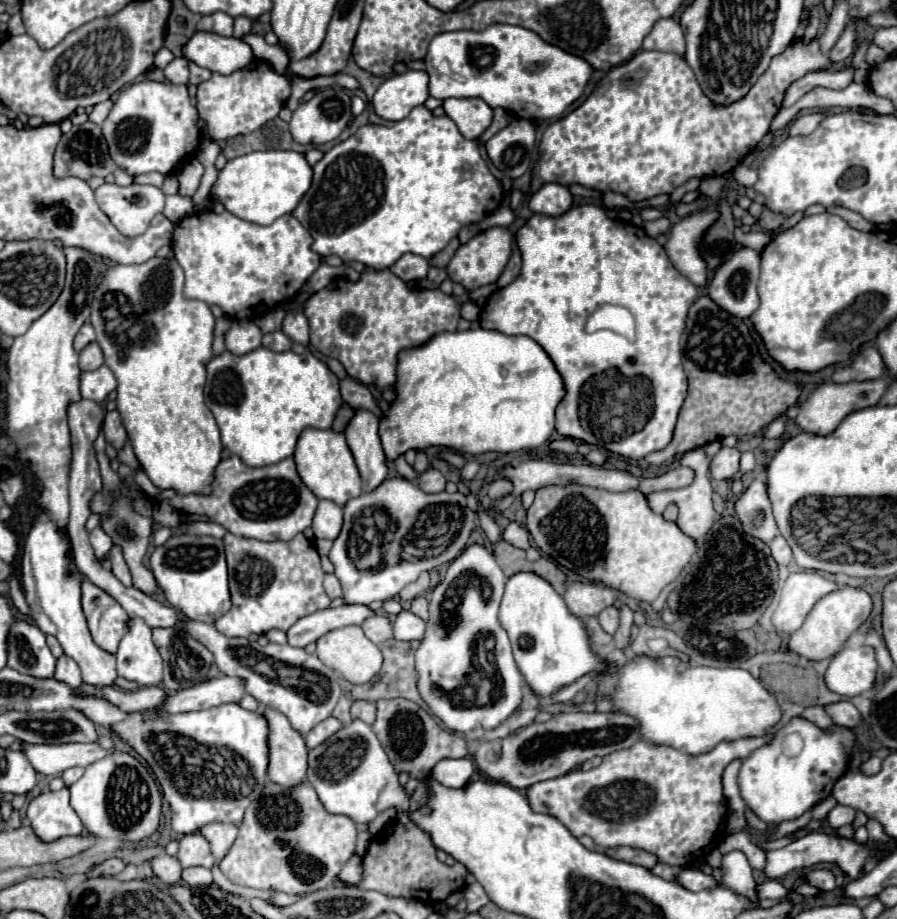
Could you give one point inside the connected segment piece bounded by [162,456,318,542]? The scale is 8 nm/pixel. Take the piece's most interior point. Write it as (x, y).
(269, 503)

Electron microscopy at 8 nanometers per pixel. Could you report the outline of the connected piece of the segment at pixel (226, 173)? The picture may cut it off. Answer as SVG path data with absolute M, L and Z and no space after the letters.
M290 150L250 152L226 162L210 188L210 198L220 202L228 212L242 220L270 224L296 208L302 194L310 188L310 178L312 168L306 162L304 154Z

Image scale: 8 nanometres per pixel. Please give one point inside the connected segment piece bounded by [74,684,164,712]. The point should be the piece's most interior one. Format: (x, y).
(147, 697)

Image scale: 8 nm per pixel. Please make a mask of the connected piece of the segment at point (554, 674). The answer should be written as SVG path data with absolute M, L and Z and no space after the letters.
M518 572L508 578L504 598L500 604L500 622L506 628L514 660L526 684L538 696L550 696L556 690L572 684L586 672L602 672L606 664L590 650L582 622L570 614L564 598L534 572Z

